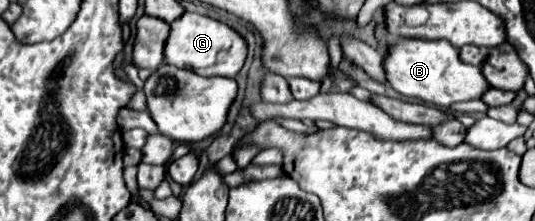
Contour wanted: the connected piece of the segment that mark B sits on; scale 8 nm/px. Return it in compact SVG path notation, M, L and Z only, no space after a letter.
M399 39L391 45L385 71L389 85L403 97L421 99L423 103L435 107L449 107L451 103L481 99L481 95L491 87L479 67L463 63L459 59L459 49L451 47L447 41L427 41L427 39Z

